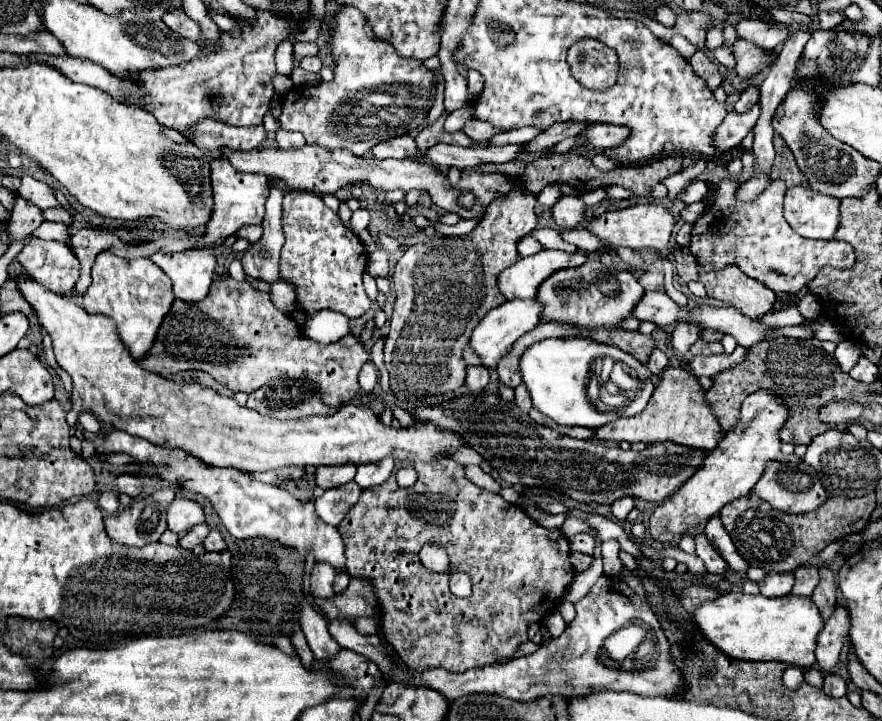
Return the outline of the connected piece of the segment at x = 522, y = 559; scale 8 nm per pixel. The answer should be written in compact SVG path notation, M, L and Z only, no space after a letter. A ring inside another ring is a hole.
M461 466L455 494L451 468L443 476L445 486L441 494L431 492L427 474L419 474L417 486L411 488L401 488L395 480L395 474L391 474L387 482L377 486L377 498L359 498L359 502L349 510L337 528L345 542L349 574L355 578L371 578L375 584L379 606L385 612L383 634L399 658L403 658L403 662L413 670L441 666L451 672L465 672L511 658L519 644L527 642L527 624L545 620L545 616L557 608L561 590L565 592L571 586L575 572L569 562L569 542L561 530L545 530L537 526L517 504L511 504L503 500L503 496L471 484ZM419 484L429 484L429 488L421 492ZM427 542L441 544L447 550L451 560L449 572L431 572L421 564L419 550ZM451 570L463 570L471 576L471 598L463 600L451 594Z

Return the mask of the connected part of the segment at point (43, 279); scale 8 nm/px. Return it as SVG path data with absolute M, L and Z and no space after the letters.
M31 238L15 260L41 286L49 286L49 290L61 296L69 296L81 276L81 264L65 242Z

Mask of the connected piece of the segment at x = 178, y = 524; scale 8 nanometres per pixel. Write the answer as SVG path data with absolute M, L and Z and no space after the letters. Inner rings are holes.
M177 498L167 510L167 526L173 532L187 532L197 524L205 524L205 512L199 502Z

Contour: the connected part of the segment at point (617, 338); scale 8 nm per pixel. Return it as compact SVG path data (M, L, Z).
M605 328L599 332L593 332L591 338L617 346L625 352L629 352L633 358L637 358L641 364L649 360L649 354L653 352L655 344L651 336L645 336L641 332L631 332L631 330L621 330L621 328Z

